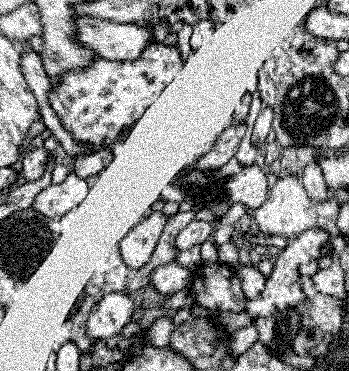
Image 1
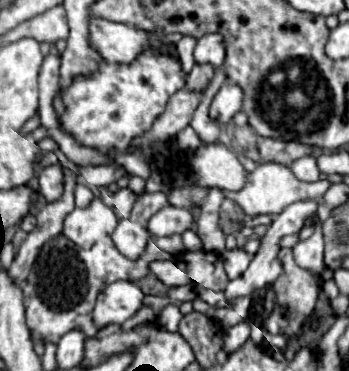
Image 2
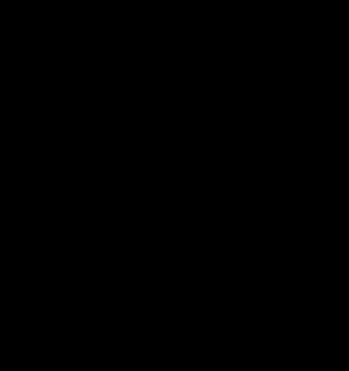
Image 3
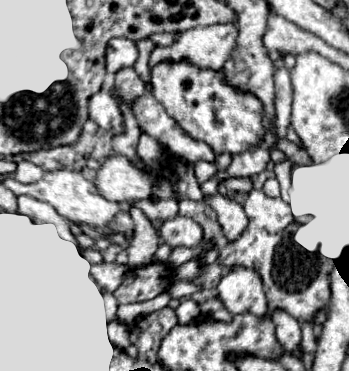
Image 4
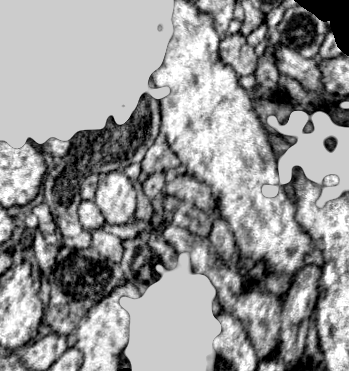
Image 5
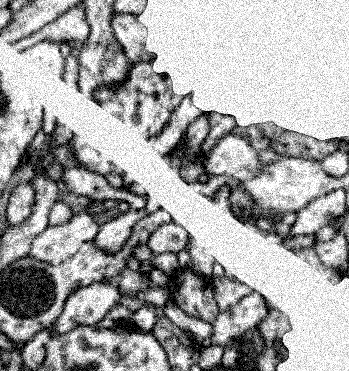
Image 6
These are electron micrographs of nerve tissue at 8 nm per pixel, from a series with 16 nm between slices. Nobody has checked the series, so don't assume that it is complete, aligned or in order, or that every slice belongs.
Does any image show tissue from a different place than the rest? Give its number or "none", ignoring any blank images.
5

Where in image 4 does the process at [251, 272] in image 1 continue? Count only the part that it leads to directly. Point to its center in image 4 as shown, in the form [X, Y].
[110, 275]

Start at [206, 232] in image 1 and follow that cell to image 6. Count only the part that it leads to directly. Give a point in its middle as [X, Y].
[171, 237]

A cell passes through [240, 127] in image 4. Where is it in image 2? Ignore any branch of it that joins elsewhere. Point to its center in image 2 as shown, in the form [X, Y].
[108, 108]

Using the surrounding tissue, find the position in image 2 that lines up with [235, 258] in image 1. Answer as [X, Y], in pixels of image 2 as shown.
[222, 245]

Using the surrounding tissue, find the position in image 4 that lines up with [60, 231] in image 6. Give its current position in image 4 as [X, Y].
[271, 204]

